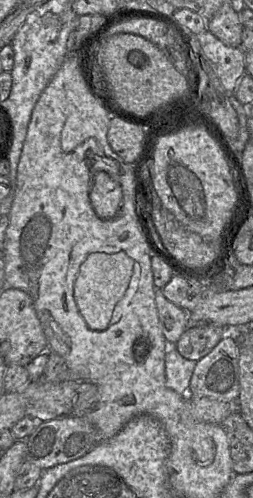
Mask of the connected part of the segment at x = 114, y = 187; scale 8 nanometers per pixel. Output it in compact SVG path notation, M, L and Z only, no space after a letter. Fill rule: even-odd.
M98 171L93 177L89 198L92 208L99 218L112 219L122 206L121 185L108 172Z

